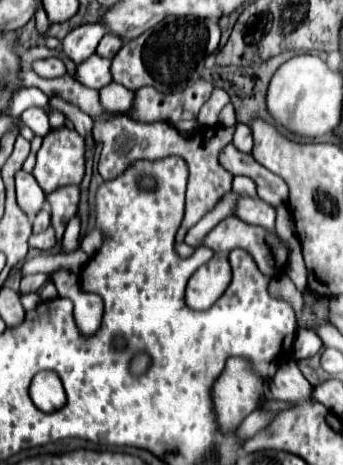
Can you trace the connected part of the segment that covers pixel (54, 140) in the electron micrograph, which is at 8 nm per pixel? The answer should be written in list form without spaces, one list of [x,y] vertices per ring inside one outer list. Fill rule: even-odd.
[[[66,127],[52,129],[44,137],[32,175],[46,193],[62,185],[80,185],[86,163],[84,153],[84,139],[76,131]]]

